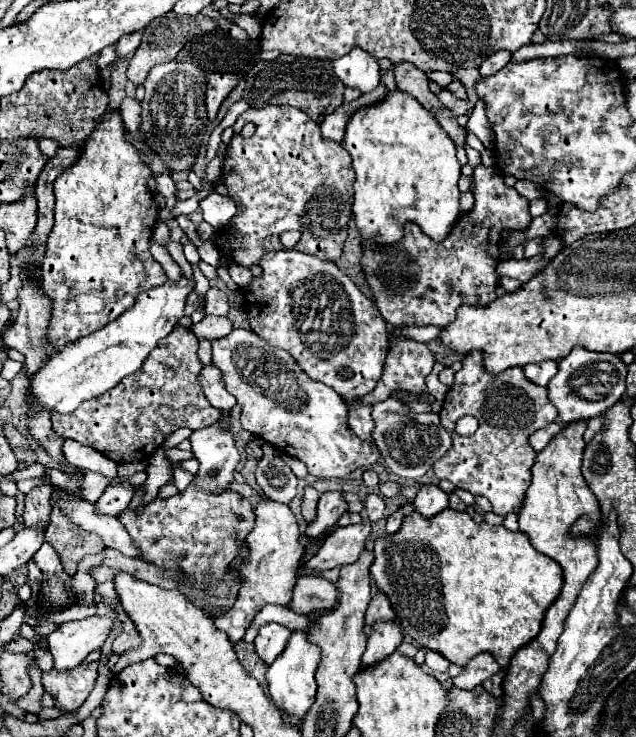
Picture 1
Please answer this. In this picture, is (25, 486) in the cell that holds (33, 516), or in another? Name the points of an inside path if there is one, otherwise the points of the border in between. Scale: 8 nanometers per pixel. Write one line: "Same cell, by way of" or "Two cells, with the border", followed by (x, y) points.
Two cells, with the border (26, 495), (29, 494), (29, 492), (31, 492), (31, 490), (33, 490), (34, 488), (37, 488), (43, 484), (50, 483)

